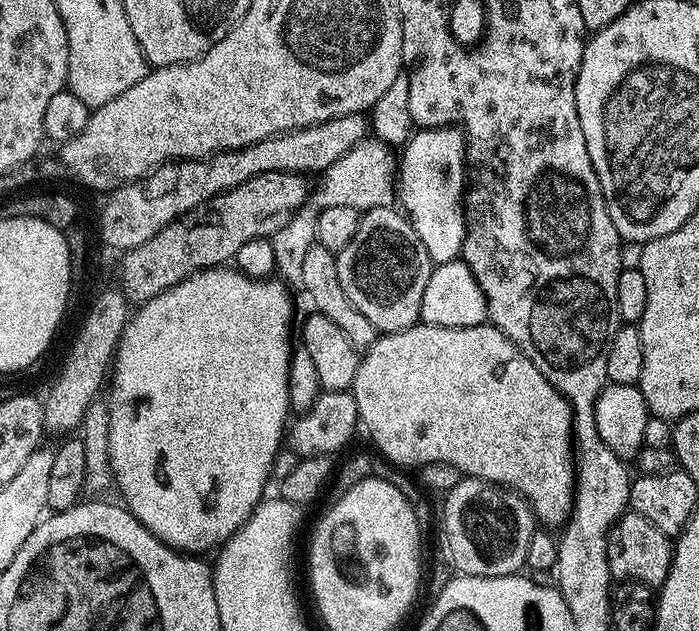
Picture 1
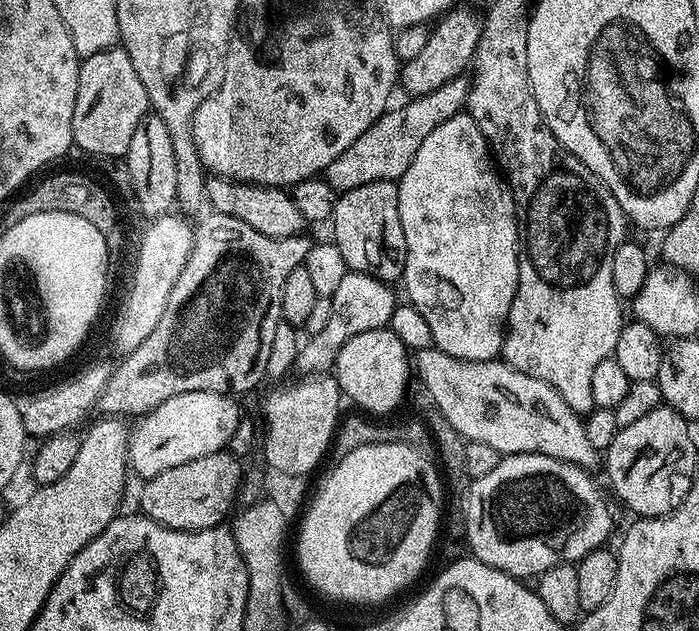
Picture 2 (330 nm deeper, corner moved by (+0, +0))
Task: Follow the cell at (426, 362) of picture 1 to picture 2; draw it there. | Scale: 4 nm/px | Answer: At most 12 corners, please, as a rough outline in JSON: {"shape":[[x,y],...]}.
{"shape":[[391,327],[338,350],[341,393],[368,414],[408,392],[410,349]]}

